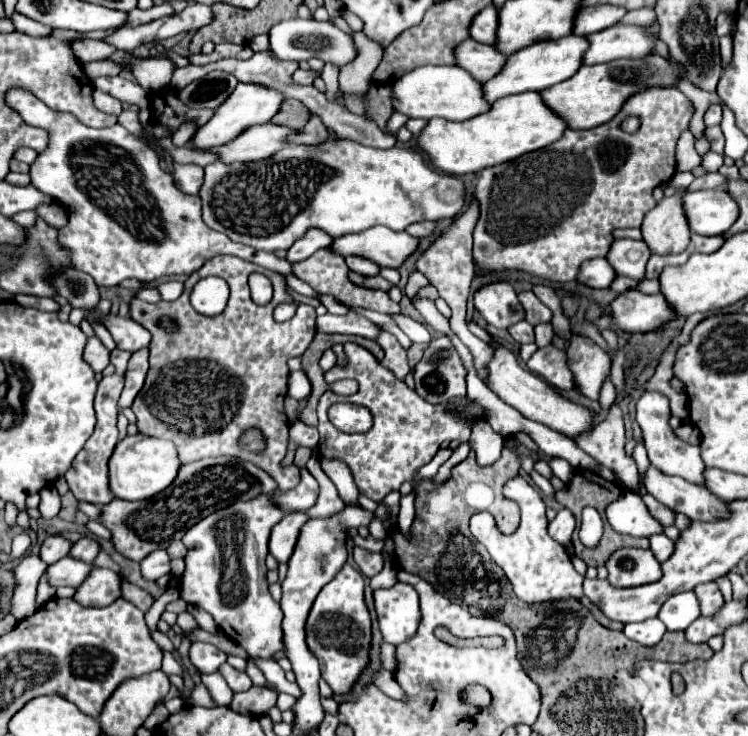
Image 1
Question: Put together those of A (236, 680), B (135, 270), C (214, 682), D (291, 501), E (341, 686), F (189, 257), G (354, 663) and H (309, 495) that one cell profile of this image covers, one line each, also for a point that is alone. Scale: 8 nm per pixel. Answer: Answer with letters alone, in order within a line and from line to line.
A
B F
C
D H
E G

